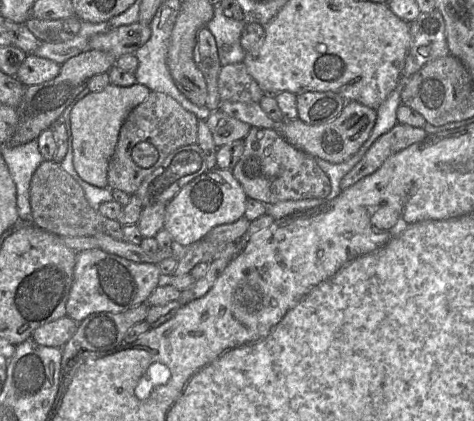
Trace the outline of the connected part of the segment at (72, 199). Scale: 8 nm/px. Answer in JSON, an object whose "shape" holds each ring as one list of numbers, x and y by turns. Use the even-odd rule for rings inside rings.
{"shape":[[43,161,30,181,29,198,35,226,59,237,95,236,103,231,103,219,89,204,79,184,54,161]]}

